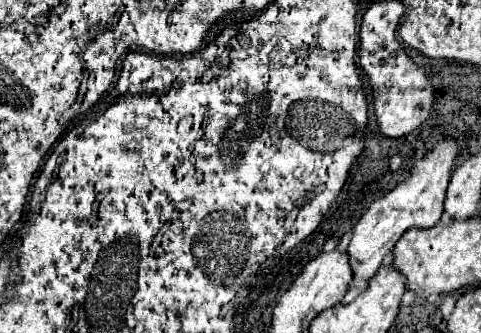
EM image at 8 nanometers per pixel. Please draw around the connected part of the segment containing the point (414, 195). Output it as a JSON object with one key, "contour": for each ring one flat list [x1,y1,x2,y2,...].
{"contour":[[444,139,440,141,434,151,430,151,424,159,418,159,410,171,410,175,392,191,388,191,384,197,376,199,368,211,362,215,362,219,354,225,350,245,346,249,350,257,352,267,352,283,348,285,348,293,340,299,340,305,346,305,354,301,366,287,372,275,388,261,388,255,392,253,396,241,412,227,416,229,430,229,438,223,438,219,444,213,444,197,446,187,450,181,450,169,454,165,454,159,458,155,456,141]]}

